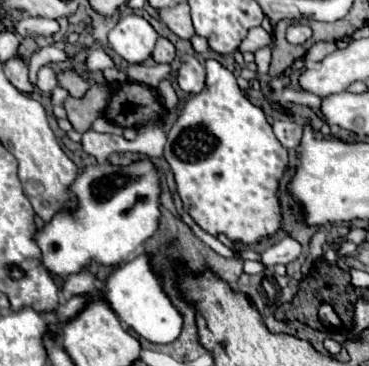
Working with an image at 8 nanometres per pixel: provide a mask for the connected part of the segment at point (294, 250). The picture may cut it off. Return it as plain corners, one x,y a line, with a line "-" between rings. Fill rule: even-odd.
287,235
287,237
283,237
279,243
271,245
267,251
261,253
261,263
263,263
265,267
273,267
273,265
277,265
277,263
287,265
287,263
295,261
299,255
301,255
301,245
299,245
299,241

